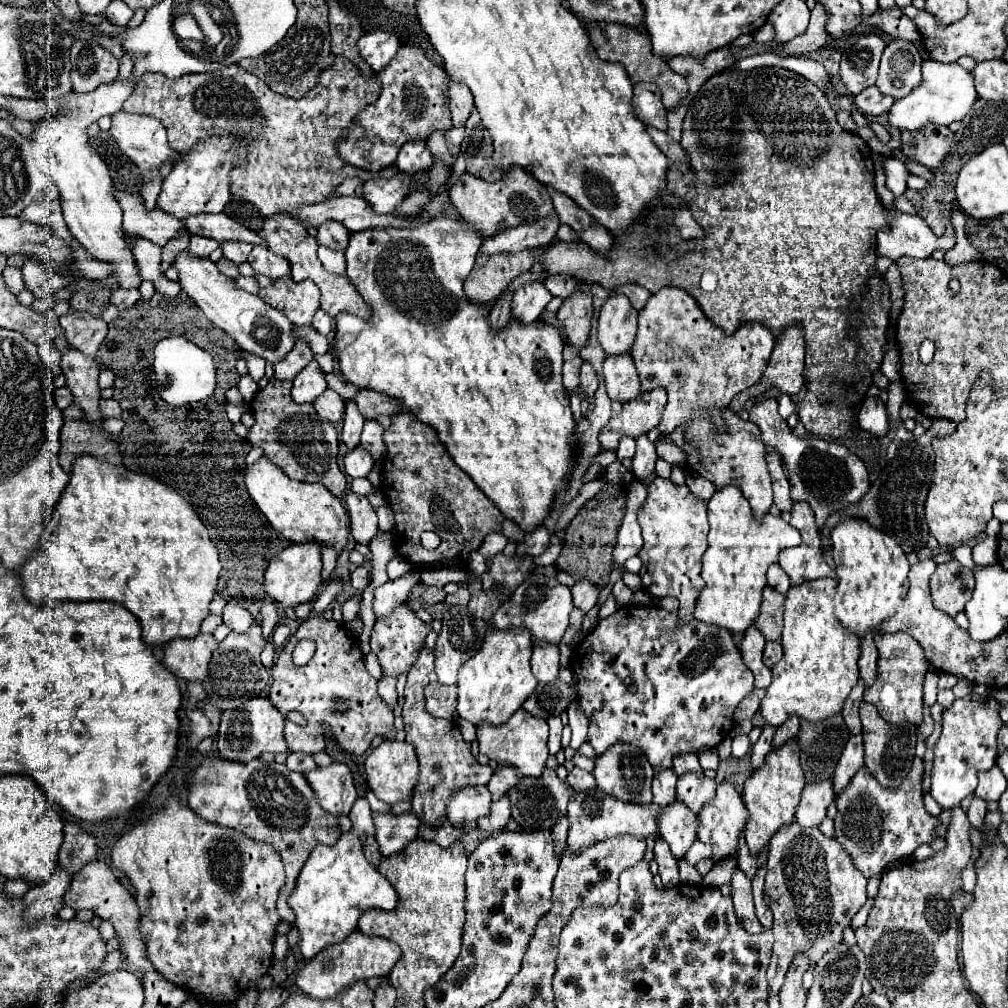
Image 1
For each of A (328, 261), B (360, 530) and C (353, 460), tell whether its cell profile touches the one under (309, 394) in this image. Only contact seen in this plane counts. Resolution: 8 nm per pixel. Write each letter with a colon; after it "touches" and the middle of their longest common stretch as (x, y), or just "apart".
A: apart
B: apart
C: apart

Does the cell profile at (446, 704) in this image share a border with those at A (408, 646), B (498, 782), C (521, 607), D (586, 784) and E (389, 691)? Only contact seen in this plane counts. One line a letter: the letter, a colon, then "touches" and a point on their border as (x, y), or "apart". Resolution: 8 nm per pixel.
A: apart
B: apart
C: apart
D: apart
E: apart

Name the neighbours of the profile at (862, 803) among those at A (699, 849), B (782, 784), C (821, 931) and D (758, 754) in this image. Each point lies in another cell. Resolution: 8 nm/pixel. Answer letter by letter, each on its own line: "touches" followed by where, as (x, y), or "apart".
A: apart
B: apart
C: touches (851, 857)
D: apart

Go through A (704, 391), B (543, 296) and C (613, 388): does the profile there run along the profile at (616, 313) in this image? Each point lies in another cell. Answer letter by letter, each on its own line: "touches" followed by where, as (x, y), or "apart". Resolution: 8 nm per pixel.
A: touches (636, 331)
B: apart
C: touches (617, 354)

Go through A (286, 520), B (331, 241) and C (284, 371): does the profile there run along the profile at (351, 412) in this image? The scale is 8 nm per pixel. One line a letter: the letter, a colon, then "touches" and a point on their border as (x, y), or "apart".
A: apart
B: apart
C: apart

